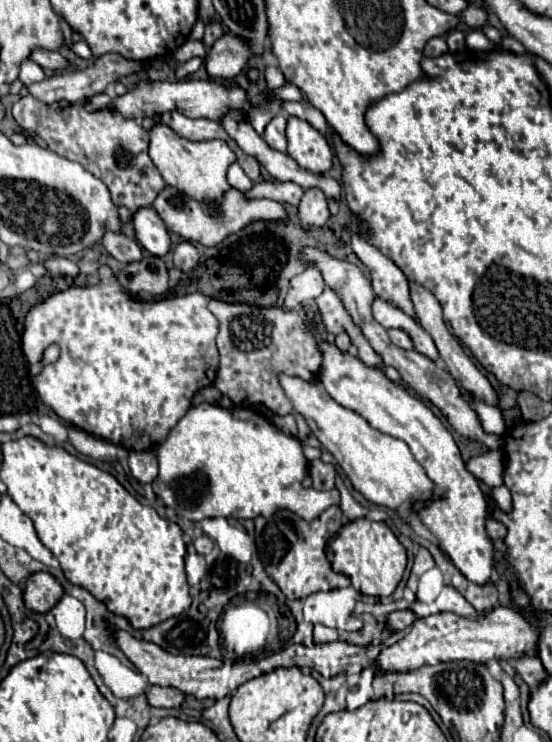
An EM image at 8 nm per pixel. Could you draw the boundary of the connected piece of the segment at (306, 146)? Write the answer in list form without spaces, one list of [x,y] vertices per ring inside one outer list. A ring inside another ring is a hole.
[[[289,117],[285,133],[287,133],[287,155],[291,155],[299,163],[299,167],[313,173],[325,173],[331,169],[333,161],[331,147],[327,139],[307,121]]]

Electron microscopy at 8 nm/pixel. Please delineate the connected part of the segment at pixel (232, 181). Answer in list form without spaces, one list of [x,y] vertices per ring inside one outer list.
[[[233,163],[231,171],[227,173],[227,181],[231,187],[239,189],[239,191],[249,191],[253,187],[253,181],[243,173],[243,169],[239,167],[239,163]]]

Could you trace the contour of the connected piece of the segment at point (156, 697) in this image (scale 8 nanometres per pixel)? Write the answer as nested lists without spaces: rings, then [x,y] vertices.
[[[153,685],[151,693],[147,695],[147,701],[153,707],[179,707],[183,699],[185,699],[183,691],[175,687],[159,687],[159,685]]]

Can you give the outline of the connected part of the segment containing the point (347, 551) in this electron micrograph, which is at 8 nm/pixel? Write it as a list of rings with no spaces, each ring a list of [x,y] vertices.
[[[355,519],[345,523],[345,527],[341,527],[329,543],[329,549],[333,571],[347,575],[359,593],[371,597],[389,597],[397,589],[407,565],[407,551],[393,535],[393,531],[385,523],[369,519]]]

